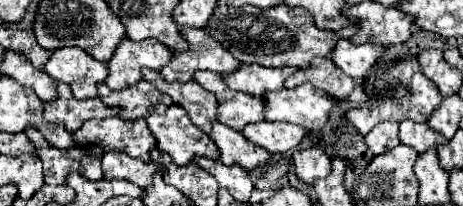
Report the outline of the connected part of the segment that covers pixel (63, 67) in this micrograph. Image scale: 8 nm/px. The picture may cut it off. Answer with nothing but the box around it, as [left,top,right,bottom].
[44,48,108,98]

